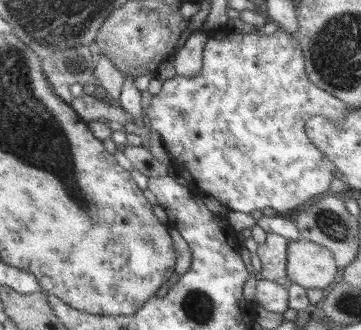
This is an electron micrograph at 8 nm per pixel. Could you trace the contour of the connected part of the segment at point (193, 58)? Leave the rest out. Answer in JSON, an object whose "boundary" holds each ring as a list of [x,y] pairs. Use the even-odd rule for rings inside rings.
{"boundary":[[[206,29],[190,34],[184,46],[175,53],[176,76],[194,78],[201,73],[204,67],[204,47],[207,39]]]}

